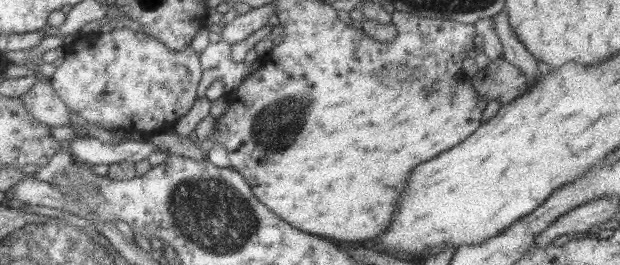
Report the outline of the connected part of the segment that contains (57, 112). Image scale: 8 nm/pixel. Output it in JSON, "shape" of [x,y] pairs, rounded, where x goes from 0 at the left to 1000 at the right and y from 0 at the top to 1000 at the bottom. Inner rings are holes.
{"shape":[[[74,298],[60,302],[52,336],[32,366],[42,392],[42,411],[65,464],[84,479],[121,475],[115,464],[115,411],[103,377],[87,347],[84,317]]]}

